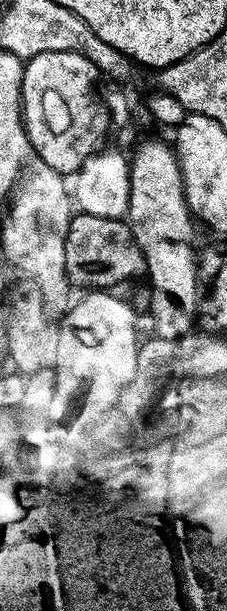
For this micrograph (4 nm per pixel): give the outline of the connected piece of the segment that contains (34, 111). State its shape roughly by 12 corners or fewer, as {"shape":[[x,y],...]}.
{"shape":[[74,51],[26,61],[24,130],[46,164],[76,169],[110,118],[96,64]]}

